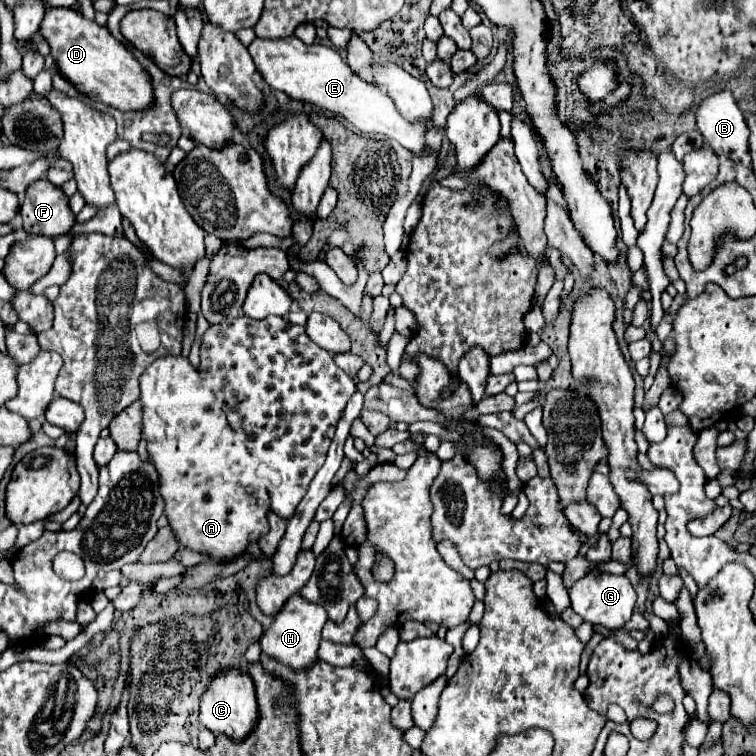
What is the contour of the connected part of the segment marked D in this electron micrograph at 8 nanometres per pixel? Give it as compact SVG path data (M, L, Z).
M47 7L39 33L49 43L57 69L77 87L79 93L119 111L139 111L151 105L153 89L149 75L141 69L131 51L109 33L107 27L85 19L71 7Z

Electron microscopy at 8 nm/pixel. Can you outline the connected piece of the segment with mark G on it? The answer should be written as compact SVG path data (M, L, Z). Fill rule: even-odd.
M589 573L583 579L579 579L571 589L571 607L577 615L583 617L583 621L601 625L607 631L617 631L625 627L625 623L633 615L633 607L637 601L637 595L625 575L609 575L609 573Z

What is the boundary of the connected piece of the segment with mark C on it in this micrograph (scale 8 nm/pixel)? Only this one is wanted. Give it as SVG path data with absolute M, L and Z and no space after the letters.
M237 669L219 673L207 687L201 697L201 715L199 721L203 727L213 731L215 735L227 735L233 743L241 743L255 731L255 723L259 723L259 705L255 699L253 679Z

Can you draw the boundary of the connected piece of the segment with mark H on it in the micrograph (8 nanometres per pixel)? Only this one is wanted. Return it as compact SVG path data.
M293 595L285 603L283 611L279 611L275 615L273 625L263 633L261 653L275 659L277 663L283 663L285 667L291 667L293 671L305 671L305 669L313 667L315 661L319 661L317 649L319 649L321 629L323 629L325 621L327 621L327 613L323 611L323 607L305 601L301 595Z

